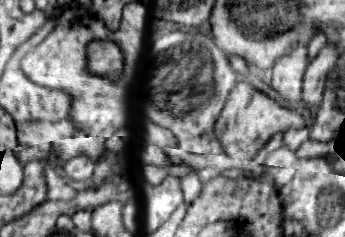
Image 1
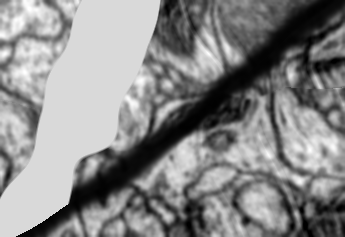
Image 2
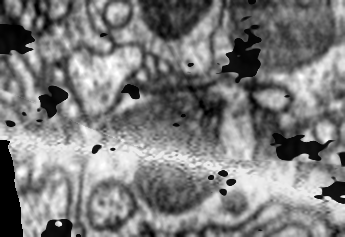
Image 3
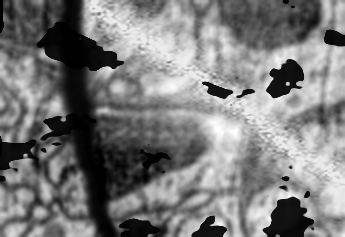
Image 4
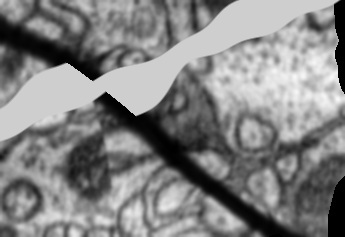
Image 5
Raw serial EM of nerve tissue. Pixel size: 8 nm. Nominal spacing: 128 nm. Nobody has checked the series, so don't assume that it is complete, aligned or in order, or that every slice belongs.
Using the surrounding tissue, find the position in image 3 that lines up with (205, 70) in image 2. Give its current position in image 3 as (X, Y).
(184, 49)

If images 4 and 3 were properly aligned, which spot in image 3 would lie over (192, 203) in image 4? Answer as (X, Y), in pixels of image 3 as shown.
(264, 211)

